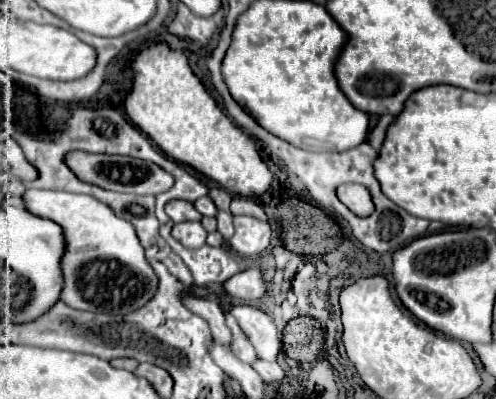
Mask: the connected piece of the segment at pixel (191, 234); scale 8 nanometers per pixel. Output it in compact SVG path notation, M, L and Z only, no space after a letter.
M199 221L177 223L177 225L173 225L171 233L175 239L179 239L185 247L191 247L191 249L205 245L205 237L207 237L207 231L203 229L203 225Z

